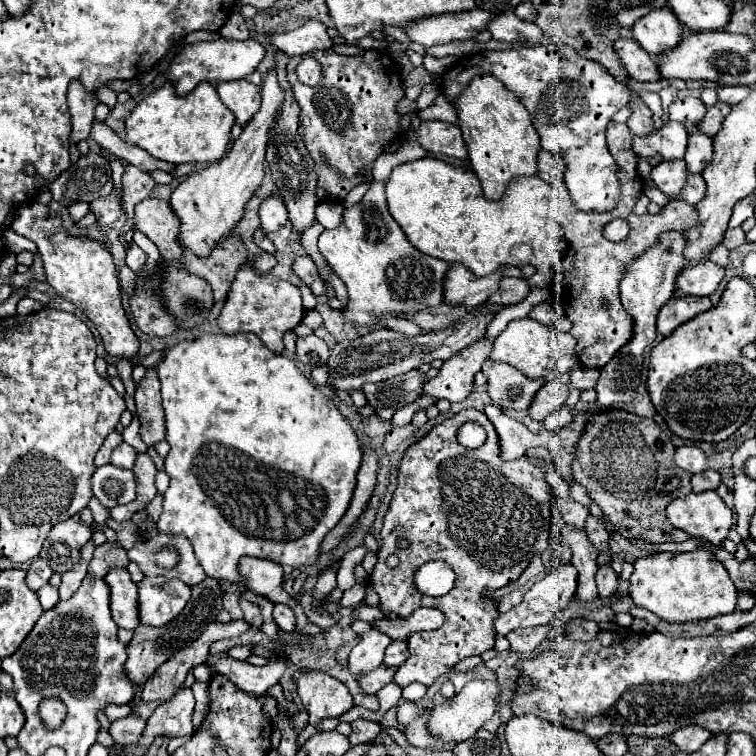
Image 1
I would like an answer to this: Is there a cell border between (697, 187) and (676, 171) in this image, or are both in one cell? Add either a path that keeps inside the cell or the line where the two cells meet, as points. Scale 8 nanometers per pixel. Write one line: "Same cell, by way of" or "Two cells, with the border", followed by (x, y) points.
Two cells, with the border (681, 200), (680, 195), (684, 190), (684, 187), (686, 187), (689, 173)

